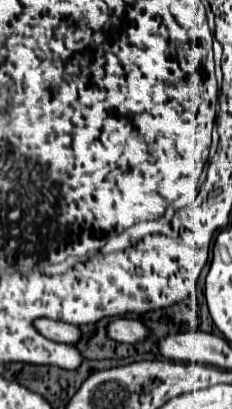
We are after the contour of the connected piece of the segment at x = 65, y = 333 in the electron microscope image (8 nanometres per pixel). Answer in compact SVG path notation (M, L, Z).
M40 317L40 319L34 321L34 327L36 327L36 331L40 335L44 335L46 339L56 341L56 343L70 343L70 345L74 345L80 339L78 327L70 325L70 323L64 323L64 321L54 321L54 319Z

